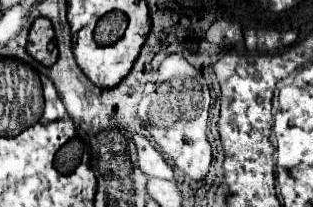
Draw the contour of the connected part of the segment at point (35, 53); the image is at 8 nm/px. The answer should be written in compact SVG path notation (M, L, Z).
M38 17L28 35L28 45L26 45L28 55L32 55L38 63L50 67L58 59L58 49L56 49L56 39L54 39L54 29L50 19Z

